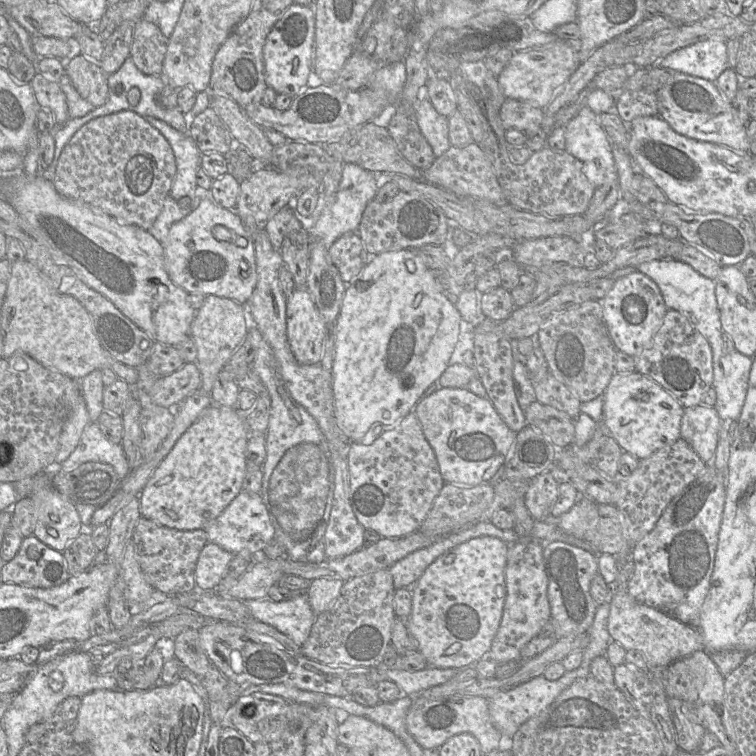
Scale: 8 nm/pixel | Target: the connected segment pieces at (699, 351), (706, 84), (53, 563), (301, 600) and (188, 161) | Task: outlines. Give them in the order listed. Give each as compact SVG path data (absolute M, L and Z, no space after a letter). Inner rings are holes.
M667 309L663 322L650 345L635 359L639 372L661 385L684 407L702 404L704 393L712 387L712 351L707 340L680 312Z
M674 72L656 94L659 116L676 133L698 141L722 145L736 152L749 152L747 126L734 115L731 102L724 98L715 82Z
M34 535L23 538L14 558L1 567L1 581L28 588L52 588L71 576L63 553L54 550Z
M306 593L275 602L269 598L243 601L251 617L271 625L299 646L306 641L316 618Z
M151 116L144 118L165 137L174 153L176 173L169 196L176 201L184 196L194 198L197 188L196 172L201 164L201 151L188 133L182 133L157 118Z

